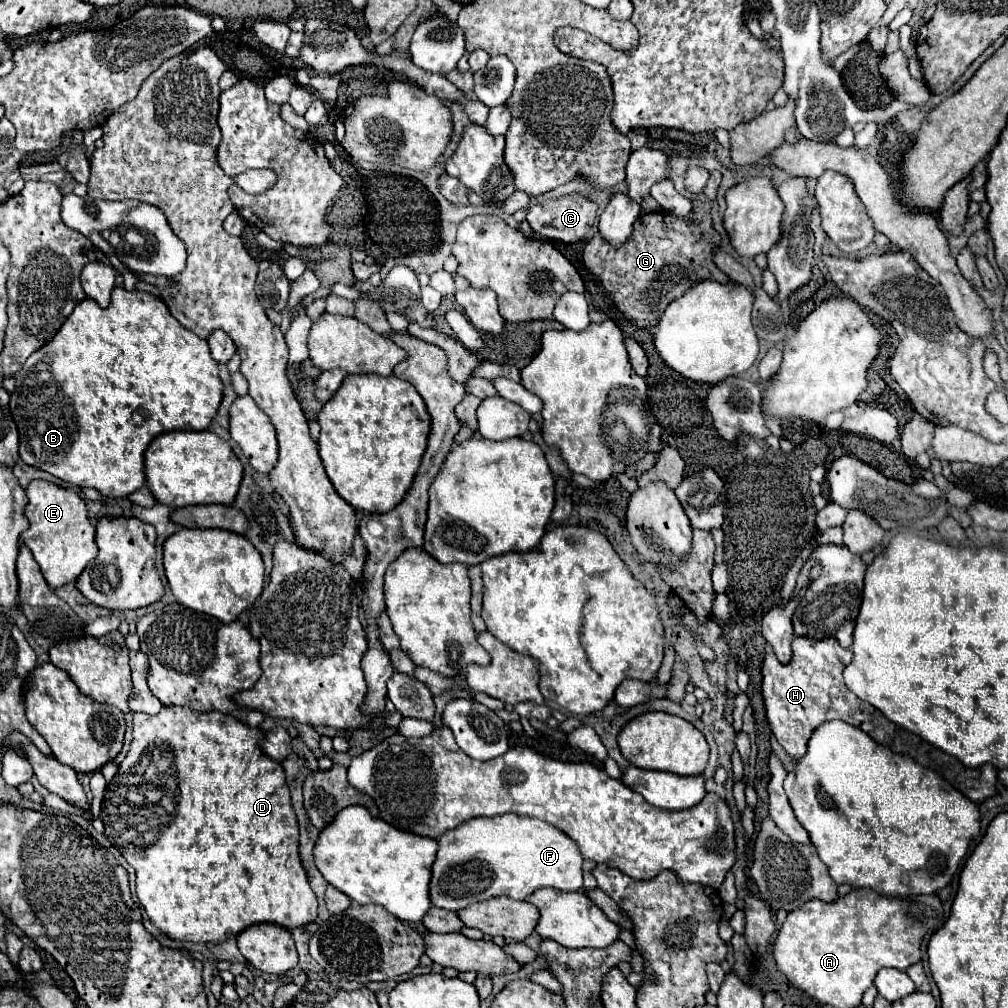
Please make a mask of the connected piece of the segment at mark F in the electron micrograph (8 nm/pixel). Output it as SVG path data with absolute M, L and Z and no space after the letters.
M519 814L483 816L437 838L439 850L431 866L429 898L443 910L461 910L495 896L525 900L533 890L551 886L557 890L581 890L583 856L579 846L555 826Z

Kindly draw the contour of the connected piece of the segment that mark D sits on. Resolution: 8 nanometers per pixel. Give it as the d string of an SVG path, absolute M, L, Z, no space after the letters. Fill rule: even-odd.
M163 706L159 714L147 716L137 712L133 718L133 744L127 758L119 764L119 772L113 776L105 790L105 800L101 808L101 820L105 824L105 836L111 844L121 852L121 856L135 868L135 890L141 906L145 908L151 924L169 936L171 940L179 942L199 942L199 944L221 944L231 936L241 934L245 928L253 924L277 924L287 930L307 926L317 918L317 898L307 882L307 874L301 866L299 858L299 828L297 818L291 806L289 788L285 782L285 774L279 762L267 758L261 748L259 740L263 732L259 728L251 728L241 724L237 718L227 714L211 714L211 712L195 712L191 708L179 706ZM135 764L145 766L147 770L141 776L143 782L135 782Z

